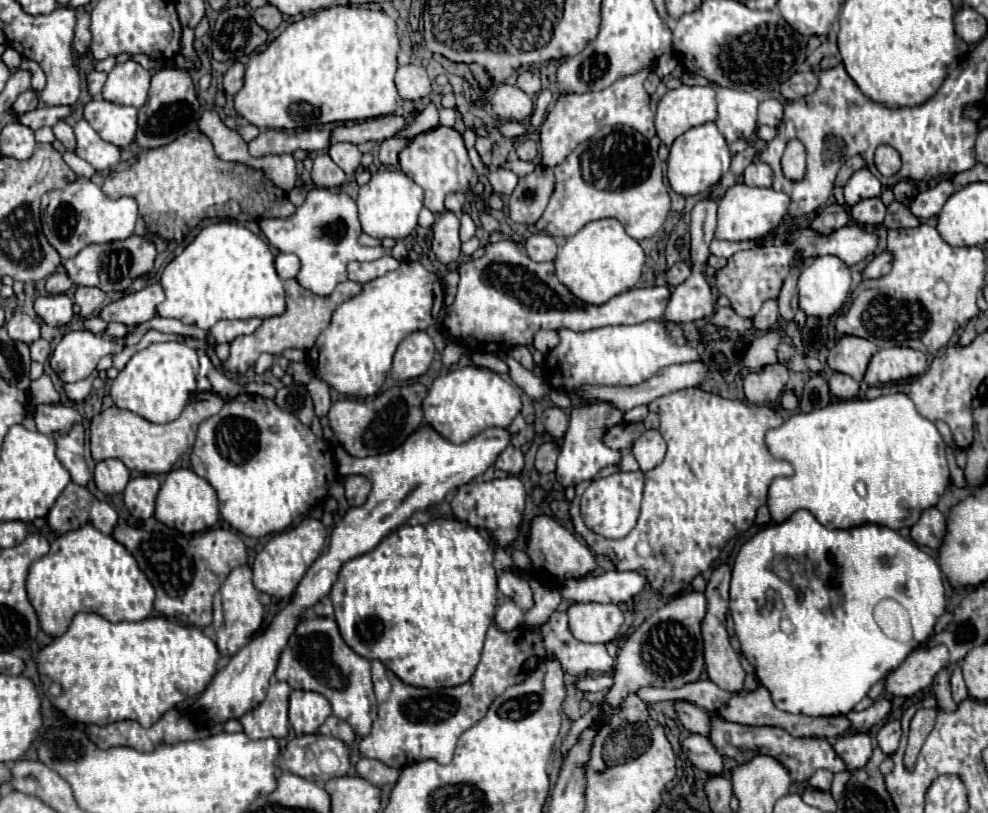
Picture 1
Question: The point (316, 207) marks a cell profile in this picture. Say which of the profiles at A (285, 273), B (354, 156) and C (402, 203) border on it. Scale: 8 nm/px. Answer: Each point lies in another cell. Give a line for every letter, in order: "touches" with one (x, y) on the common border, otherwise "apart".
A: touches (294, 255)
B: apart
C: touches (357, 215)

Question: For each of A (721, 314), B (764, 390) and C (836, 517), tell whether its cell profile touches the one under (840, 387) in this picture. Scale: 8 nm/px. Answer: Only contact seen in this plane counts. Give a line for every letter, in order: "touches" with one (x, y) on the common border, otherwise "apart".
A: apart
B: apart
C: touches (848, 399)

